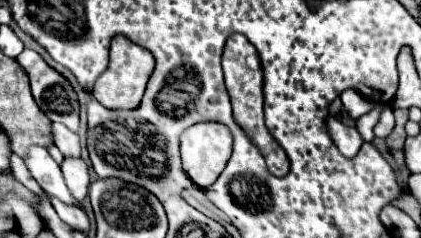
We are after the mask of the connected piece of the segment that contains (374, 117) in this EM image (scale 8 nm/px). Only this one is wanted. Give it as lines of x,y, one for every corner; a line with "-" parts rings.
374,104
374,108
368,112
368,114
364,114
362,118
358,118
356,120
356,128
358,128
358,132
360,132
360,136
366,140
366,142
372,142
374,140
374,126
376,126
376,122
378,122
378,118
380,118
380,114
382,114
382,110
384,110
386,106
382,106
382,104

